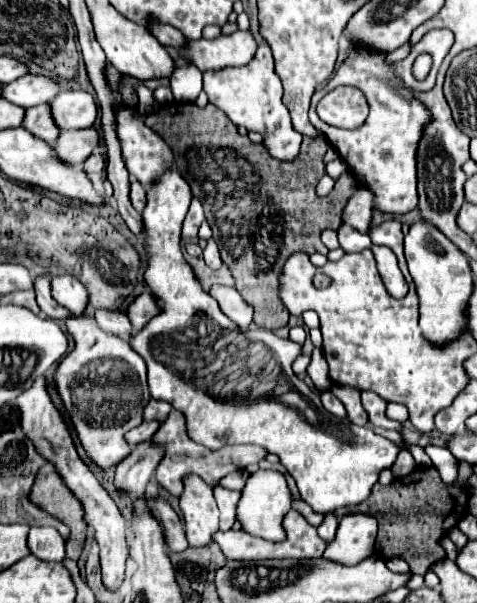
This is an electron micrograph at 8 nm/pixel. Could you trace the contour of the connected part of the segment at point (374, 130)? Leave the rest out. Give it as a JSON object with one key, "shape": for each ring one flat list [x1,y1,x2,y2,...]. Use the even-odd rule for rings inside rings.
{"shape":[[434,29,426,33,423,38,411,47,411,53,405,57,405,61,387,65,385,57,387,53,379,51,367,51,361,53,361,61,357,61,355,51,353,55,347,55,345,65,341,65,335,75,323,85,319,91,315,91,311,99,309,119,315,129,319,129,331,147,339,153,343,163,347,165,347,171,353,177,359,177,363,187,367,187,373,197,373,209,381,213,391,215,403,215,417,207,417,147,421,141,421,135,425,131,425,125,431,123,431,111,413,95,415,91,431,91,435,85,435,75,449,53,453,45,453,33,447,29],[431,53,433,55,433,67,425,81,415,81,411,75,411,65,417,55],[339,85,351,85,363,91,367,95,369,114,365,123,354,130,335,129,321,121,315,113,315,105,321,97,325,97,329,91,333,91]]}

